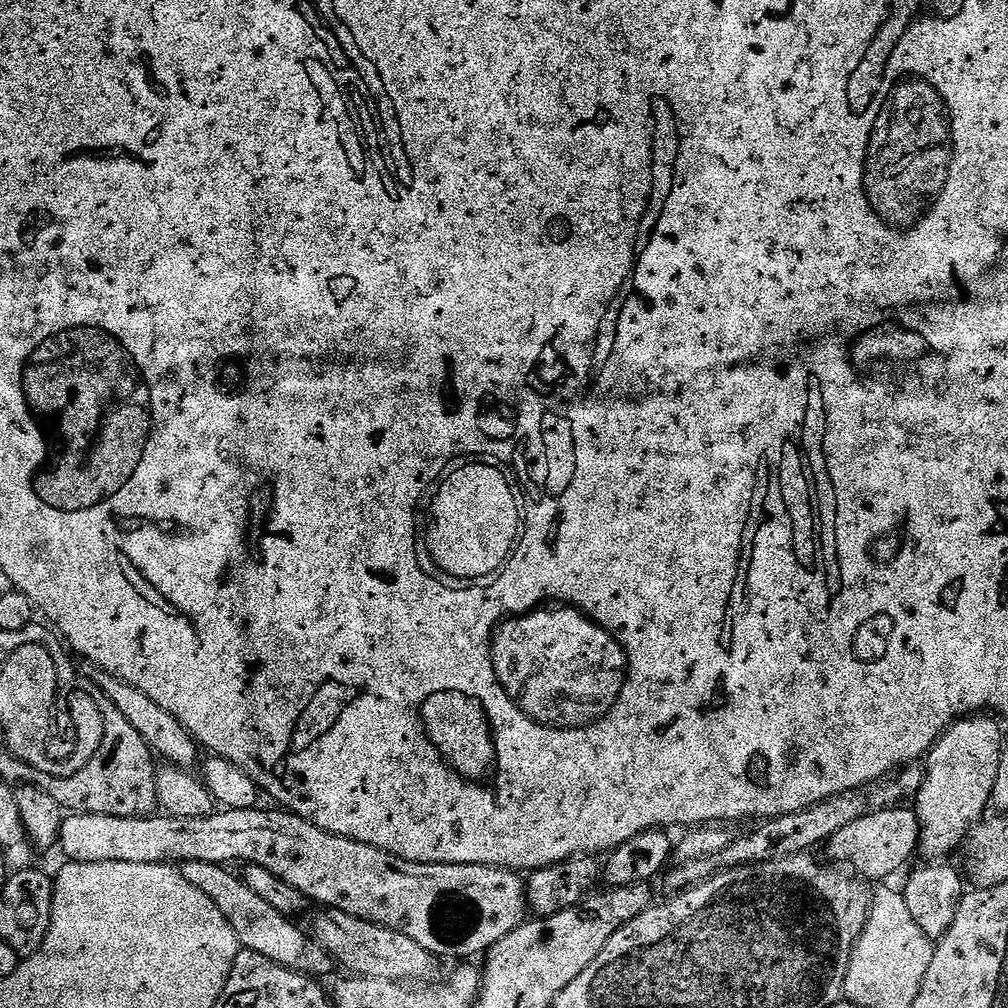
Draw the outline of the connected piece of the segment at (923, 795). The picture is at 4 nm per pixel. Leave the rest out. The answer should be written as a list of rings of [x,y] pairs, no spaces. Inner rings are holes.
[[[973,714],[961,718],[937,740],[926,757],[926,773],[919,792],[914,797],[914,811],[920,819],[919,855],[924,858],[944,858],[947,852],[958,849],[965,843],[969,833],[985,819],[984,811],[992,804],[994,784],[998,782],[998,770],[1002,762],[1002,752],[1006,747],[1004,732],[1000,724],[988,714]]]

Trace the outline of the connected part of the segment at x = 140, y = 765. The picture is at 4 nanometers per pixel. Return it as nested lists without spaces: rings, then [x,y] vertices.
[[[93,682],[86,688],[88,696],[101,712],[104,719],[104,733],[96,752],[72,777],[67,779],[70,787],[78,790],[75,796],[62,796],[61,807],[77,812],[97,812],[107,816],[134,816],[148,814],[157,807],[156,774],[157,765],[152,765],[154,753],[141,738],[138,730],[122,718],[118,706],[106,698],[99,683]]]

